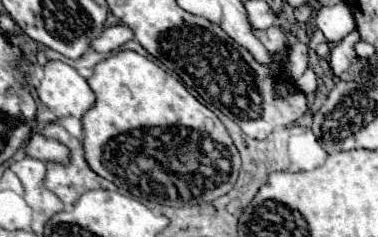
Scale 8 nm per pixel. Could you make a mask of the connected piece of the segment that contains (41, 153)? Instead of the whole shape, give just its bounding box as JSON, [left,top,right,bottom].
[27,133,71,165]

